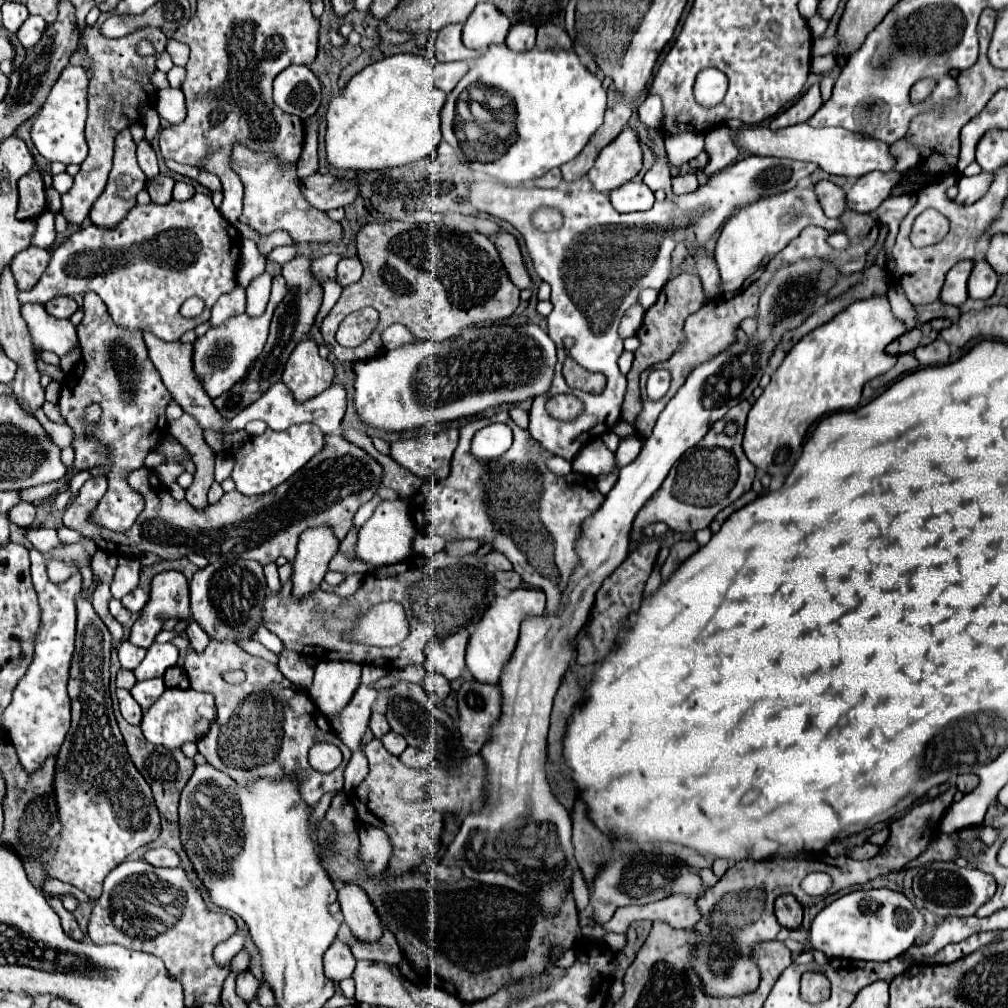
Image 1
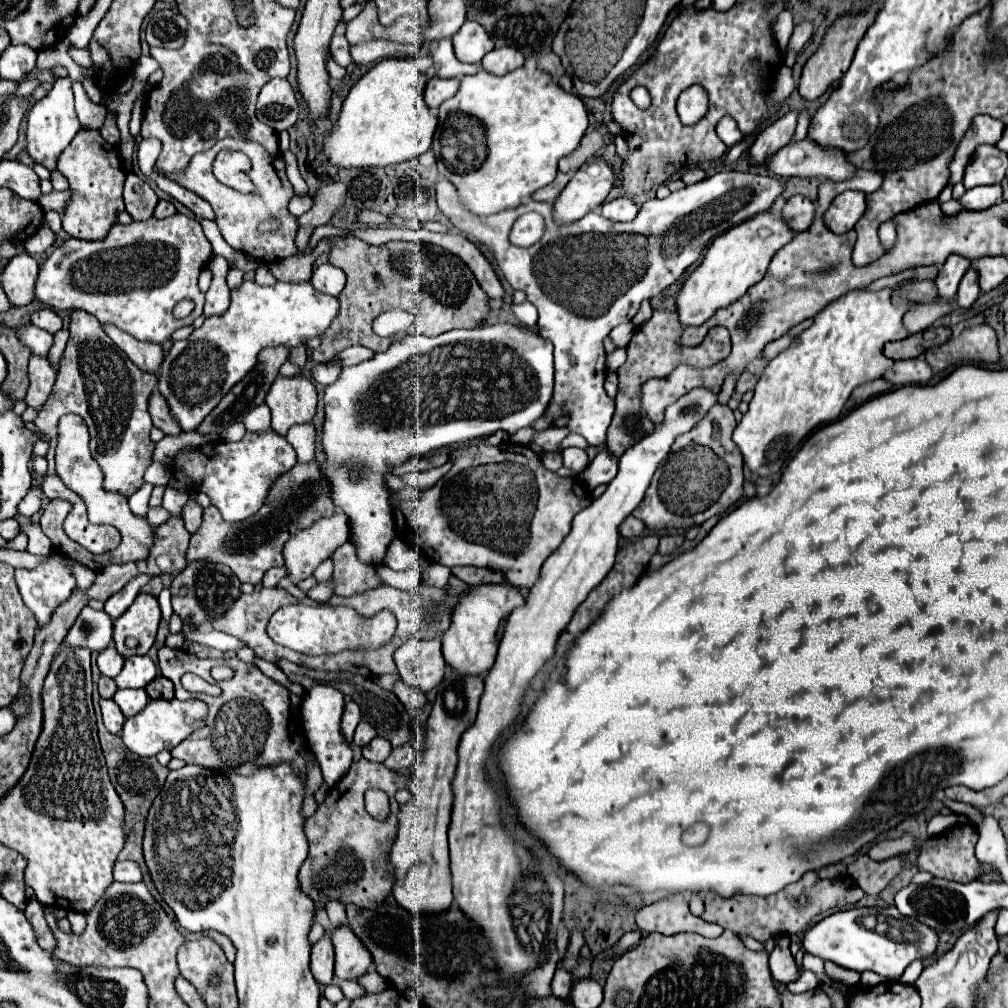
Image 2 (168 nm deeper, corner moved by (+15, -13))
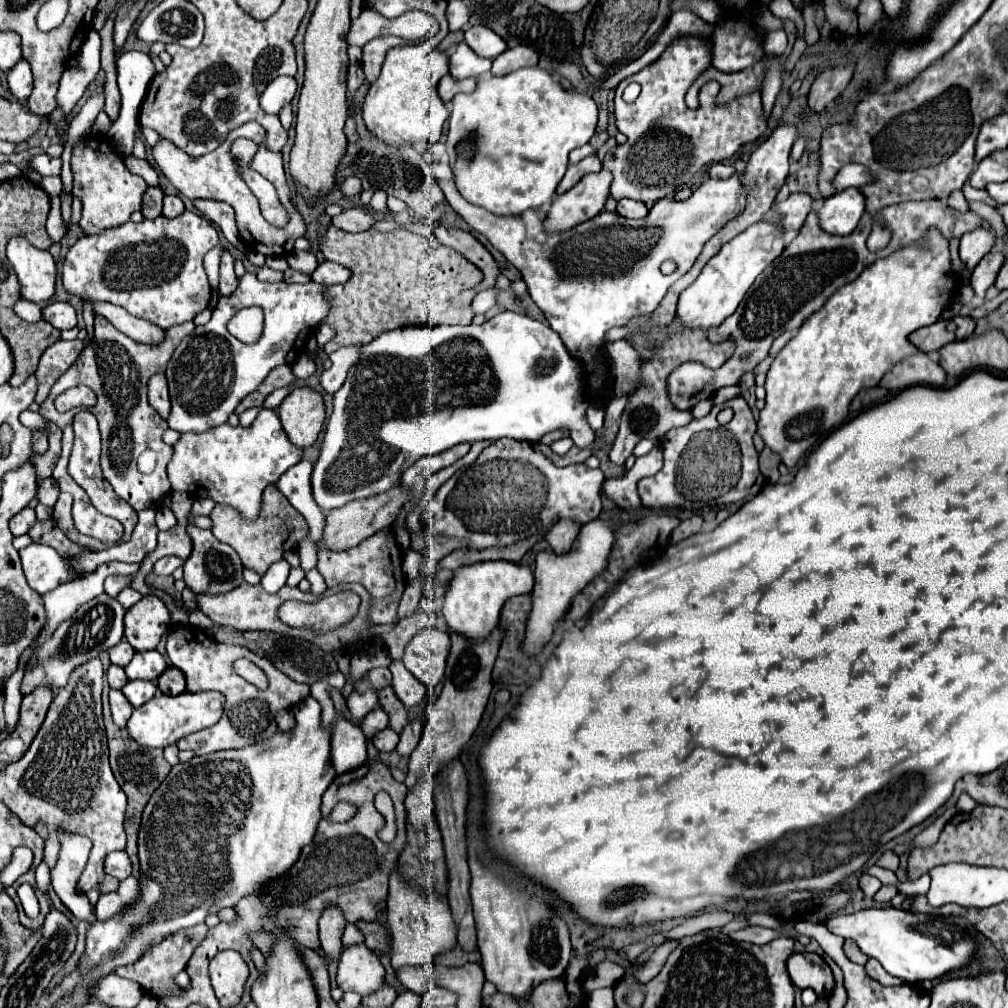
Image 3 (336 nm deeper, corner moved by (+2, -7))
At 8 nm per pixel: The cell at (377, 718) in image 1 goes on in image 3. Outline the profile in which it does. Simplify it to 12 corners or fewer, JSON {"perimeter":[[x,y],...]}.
{"perimeter":[[374,708],[362,720],[362,732],[372,738],[388,728],[388,714]]}

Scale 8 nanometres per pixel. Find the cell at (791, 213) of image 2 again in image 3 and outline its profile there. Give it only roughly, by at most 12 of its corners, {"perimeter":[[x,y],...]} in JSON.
{"perimeter":[[808,194],[776,202],[778,226],[800,230],[812,206]]}

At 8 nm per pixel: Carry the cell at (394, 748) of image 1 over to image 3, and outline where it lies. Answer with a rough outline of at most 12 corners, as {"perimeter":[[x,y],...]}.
{"perimeter":[[386,728],[374,734],[372,742],[378,752],[392,752],[398,734]]}

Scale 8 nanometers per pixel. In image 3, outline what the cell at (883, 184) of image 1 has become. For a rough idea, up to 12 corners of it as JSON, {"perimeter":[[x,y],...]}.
{"perimeter":[[846,188],[824,200],[818,224],[846,236],[856,228],[864,198]]}

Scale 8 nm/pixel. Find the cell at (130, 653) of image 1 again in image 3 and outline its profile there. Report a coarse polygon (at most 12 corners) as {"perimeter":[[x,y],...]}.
{"perimeter":[[122,638],[108,650],[110,662],[124,668],[134,656],[134,648]]}

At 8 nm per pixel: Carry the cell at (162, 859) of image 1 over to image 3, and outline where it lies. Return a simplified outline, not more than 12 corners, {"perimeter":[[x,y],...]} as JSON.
{"perimeter":[[126,852],[108,854],[106,874],[118,880],[132,872]]}

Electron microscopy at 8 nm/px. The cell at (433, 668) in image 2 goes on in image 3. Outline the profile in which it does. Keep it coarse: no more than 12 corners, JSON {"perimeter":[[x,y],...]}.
{"perimeter":[[428,626],[402,662],[426,688],[444,676],[450,636]]}

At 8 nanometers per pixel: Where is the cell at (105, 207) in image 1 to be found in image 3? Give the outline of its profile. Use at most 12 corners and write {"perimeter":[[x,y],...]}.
{"perimeter":[[110,140],[72,152],[80,226],[98,234],[130,220],[148,188]]}

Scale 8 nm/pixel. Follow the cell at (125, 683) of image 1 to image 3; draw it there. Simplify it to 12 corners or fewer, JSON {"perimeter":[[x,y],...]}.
{"perimeter":[[110,664],[106,672],[110,688],[120,690],[128,682],[124,668]]}

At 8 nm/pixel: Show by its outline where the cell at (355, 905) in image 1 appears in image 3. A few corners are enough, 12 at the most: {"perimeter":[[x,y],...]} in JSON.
{"perimeter":[[366,944],[346,948],[336,984],[368,996],[384,984],[384,966]]}

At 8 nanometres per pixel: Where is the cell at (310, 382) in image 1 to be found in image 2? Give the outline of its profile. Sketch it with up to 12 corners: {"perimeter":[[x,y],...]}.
{"perimeter":[[277,376],[265,402],[273,430],[313,420],[311,378]]}

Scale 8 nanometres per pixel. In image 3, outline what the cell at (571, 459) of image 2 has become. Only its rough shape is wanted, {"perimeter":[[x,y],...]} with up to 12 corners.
{"perimeter":[[530,316],[362,346],[322,510],[462,442],[594,442],[582,362]]}

